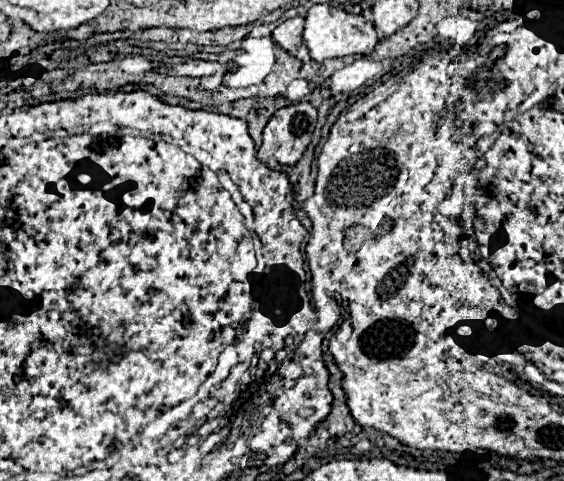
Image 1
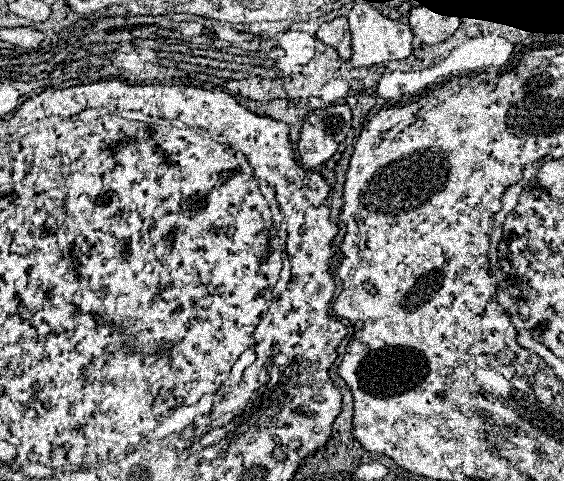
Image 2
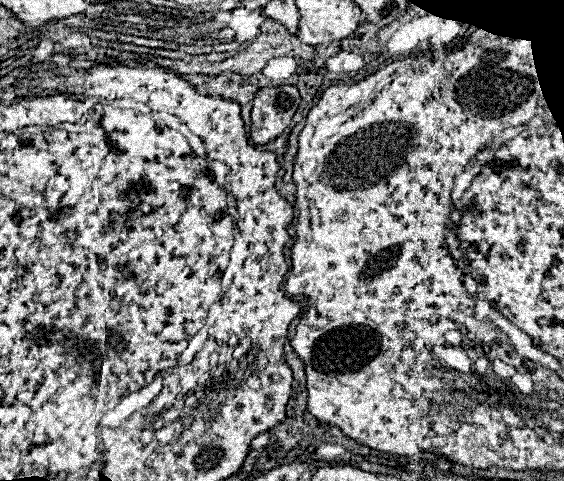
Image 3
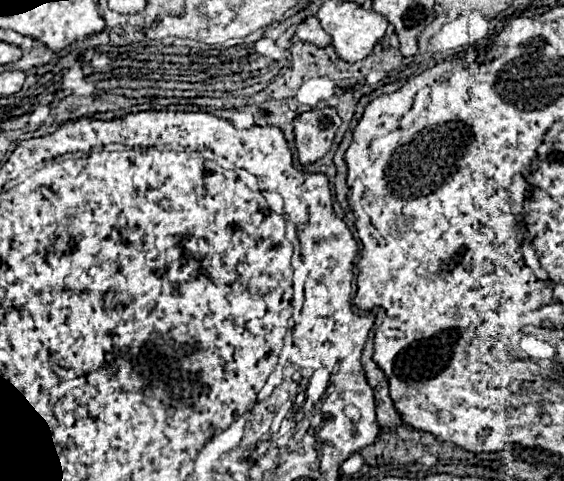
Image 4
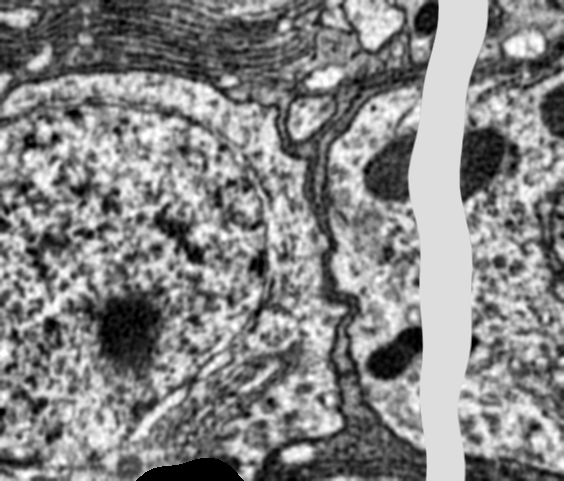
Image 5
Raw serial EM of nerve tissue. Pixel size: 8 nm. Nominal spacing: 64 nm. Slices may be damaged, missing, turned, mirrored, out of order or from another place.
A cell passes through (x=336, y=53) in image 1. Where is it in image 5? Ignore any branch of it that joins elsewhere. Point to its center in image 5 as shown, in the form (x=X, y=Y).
(x=377, y=22)

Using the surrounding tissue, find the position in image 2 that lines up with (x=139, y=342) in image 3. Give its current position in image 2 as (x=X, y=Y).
(x=187, y=358)

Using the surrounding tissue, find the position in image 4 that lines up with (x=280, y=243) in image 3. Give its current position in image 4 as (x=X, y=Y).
(x=342, y=266)

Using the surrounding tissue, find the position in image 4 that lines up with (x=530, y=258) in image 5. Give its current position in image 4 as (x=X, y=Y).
(x=511, y=236)

